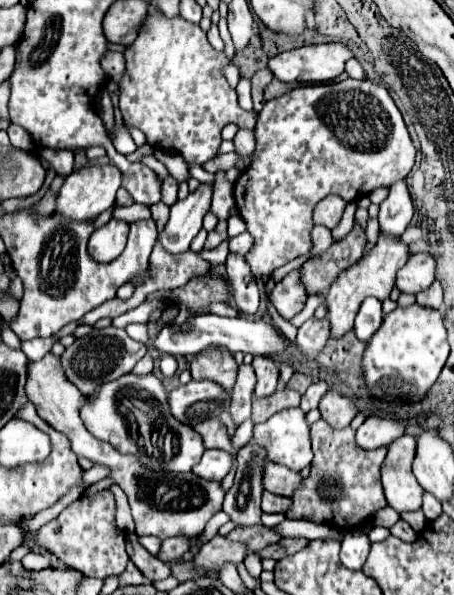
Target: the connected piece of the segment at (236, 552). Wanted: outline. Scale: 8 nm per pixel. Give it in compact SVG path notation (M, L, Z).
M215 535L209 543L205 543L201 547L201 551L195 555L195 565L197 567L203 567L203 569L209 569L209 571L219 571L219 567L223 563L241 563L245 559L245 543L239 543L239 541L231 541L223 535Z

